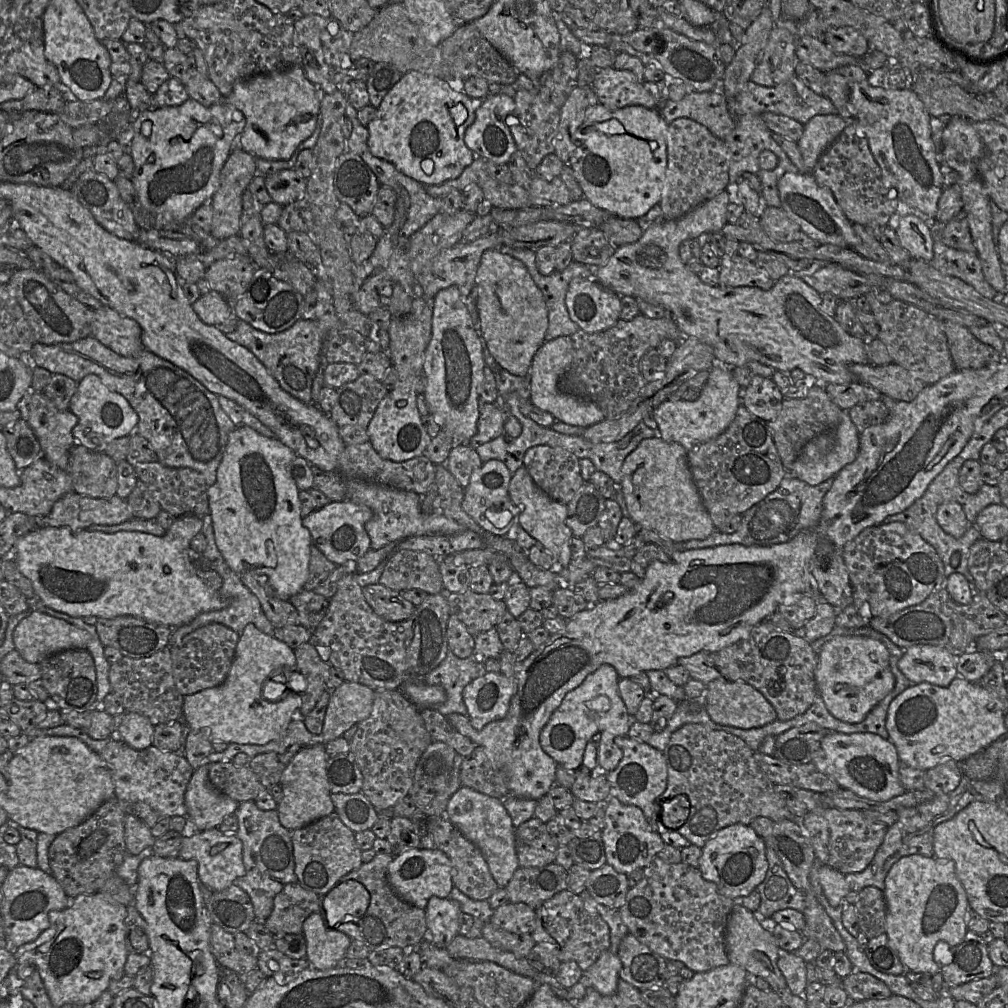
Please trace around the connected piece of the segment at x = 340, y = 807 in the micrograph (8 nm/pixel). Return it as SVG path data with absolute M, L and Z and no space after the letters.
M332 793L335 812L354 833L371 830L379 819L376 808L363 793Z

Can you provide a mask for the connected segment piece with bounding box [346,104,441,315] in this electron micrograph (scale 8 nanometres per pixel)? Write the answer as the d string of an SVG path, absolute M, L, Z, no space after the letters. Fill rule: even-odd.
M348 104L346 116L352 123L352 133L346 139L346 151L360 156L371 168L383 186L389 186L396 193L395 216L393 223L385 228L371 256L362 264L353 264L352 299L355 307L368 315L381 304L381 296L392 294L392 285L399 283L411 296L421 296L421 287L417 282L410 265L408 255L410 237L419 231L427 222L441 211L441 199L430 196L422 183L404 175L390 162L375 157L368 147L369 132L357 118L358 110Z

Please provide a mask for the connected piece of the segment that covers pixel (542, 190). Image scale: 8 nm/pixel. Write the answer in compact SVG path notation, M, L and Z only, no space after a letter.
M533 175L527 185L527 191L534 207L566 205L572 201L569 189L559 177L547 180Z

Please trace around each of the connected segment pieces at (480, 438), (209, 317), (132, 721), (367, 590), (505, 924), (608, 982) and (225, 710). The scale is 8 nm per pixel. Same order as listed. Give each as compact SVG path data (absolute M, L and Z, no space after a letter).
M481 401L479 403L479 419L476 434L468 441L468 444L477 448L505 434L505 421L509 413L499 408L495 403Z
M211 290L191 304L198 318L207 325L220 325L234 317L232 304L220 293Z
M127 712L118 727L119 740L135 750L144 750L152 746L154 727L150 720L141 714Z
M380 583L366 585L362 587L362 592L373 611L387 621L407 620L415 610L415 606L401 596L401 591L392 590Z
M518 902L507 903L494 909L490 922L495 926L513 933L532 933L535 927L536 910Z
M608 949L584 971L579 982L586 988L592 986L602 995L612 995L617 991L621 968L618 955Z
M253 623L246 625L240 634L237 643L234 660L225 681L216 687L208 688L200 692L184 697L183 715L191 730L203 731L208 740L213 743L224 741L225 743L265 745L284 736L294 712L299 711L302 705L301 697L293 693L286 685L287 690L281 699L270 701L263 696L263 687L269 679L283 671L293 671L296 667L294 650L286 643L278 640L273 635L261 632Z

